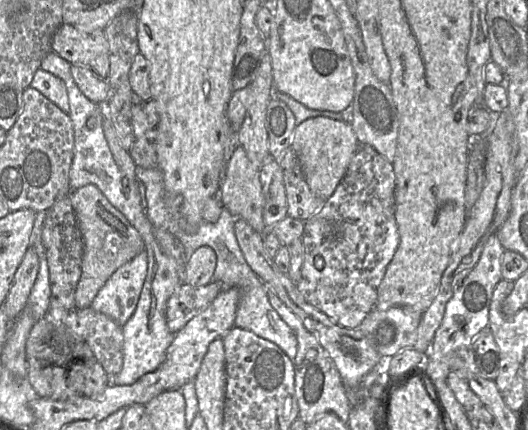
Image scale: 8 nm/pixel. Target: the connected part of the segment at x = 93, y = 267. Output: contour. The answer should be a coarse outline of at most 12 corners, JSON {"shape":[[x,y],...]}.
{"shape":[[89,184],[70,193],[83,238],[78,309],[145,250],[128,219]]}

